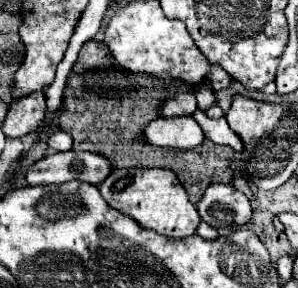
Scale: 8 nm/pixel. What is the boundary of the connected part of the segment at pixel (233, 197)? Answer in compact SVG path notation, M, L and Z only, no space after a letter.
M222 183L210 185L196 207L202 221L220 231L242 227L250 221L252 215L250 201L246 199L246 195L236 191L232 185L222 185Z

